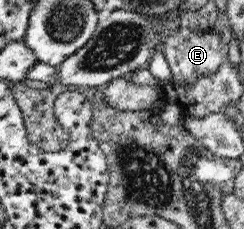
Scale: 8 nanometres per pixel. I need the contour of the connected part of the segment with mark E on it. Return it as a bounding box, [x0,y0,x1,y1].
[162,25,228,84]

